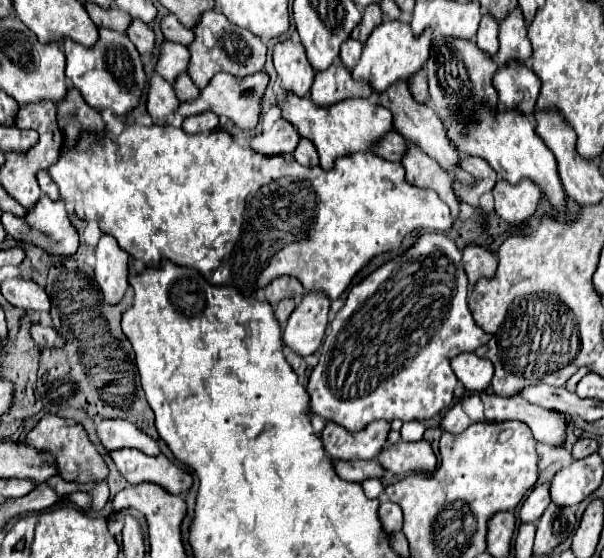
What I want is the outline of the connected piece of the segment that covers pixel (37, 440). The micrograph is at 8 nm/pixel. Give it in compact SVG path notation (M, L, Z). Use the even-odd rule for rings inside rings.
M46 413L42 421L28 433L26 445L52 453L56 457L60 477L66 481L90 483L90 481L104 481L108 477L108 467L104 463L104 457L96 451L96 445L88 439L88 433L84 431L84 427L74 419L62 419L58 415Z

